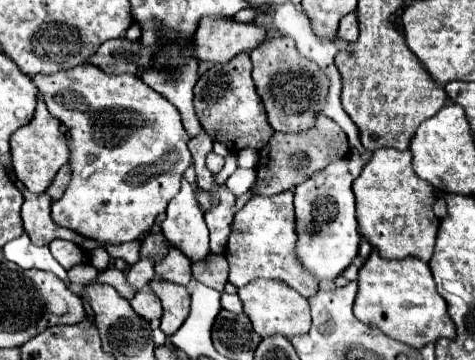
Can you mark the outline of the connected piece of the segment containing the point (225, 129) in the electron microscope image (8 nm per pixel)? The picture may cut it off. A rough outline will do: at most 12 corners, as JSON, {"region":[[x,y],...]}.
{"region":[[248,53],[194,87],[202,129],[234,155],[274,133]]}

